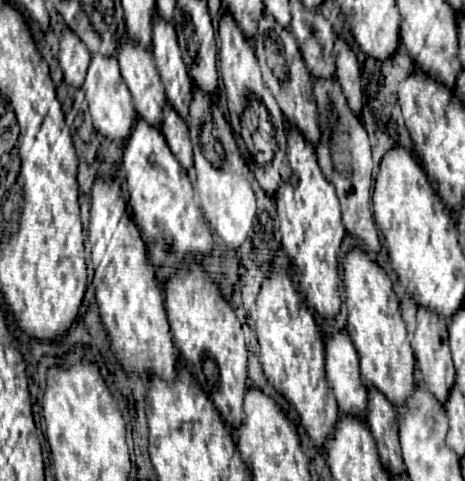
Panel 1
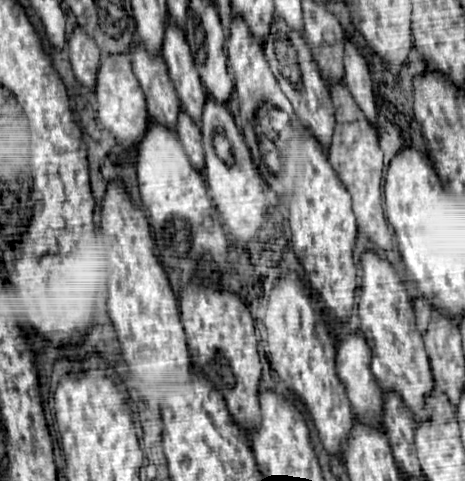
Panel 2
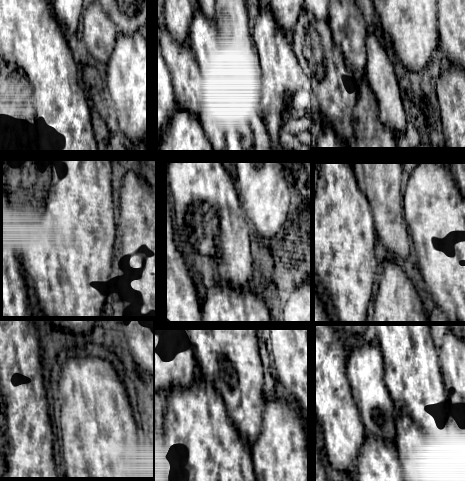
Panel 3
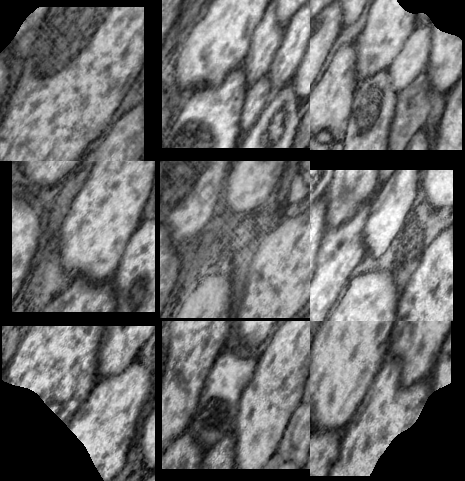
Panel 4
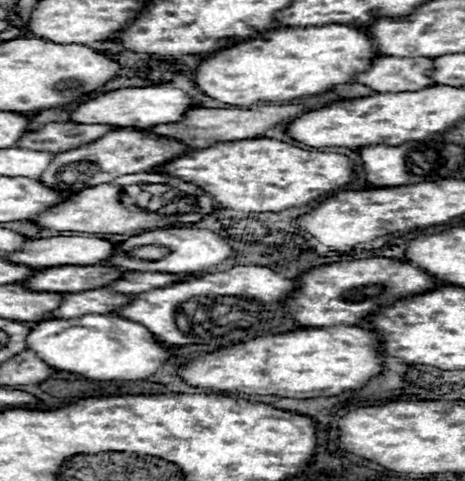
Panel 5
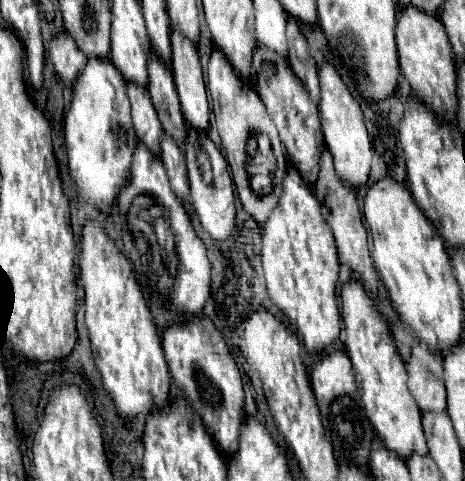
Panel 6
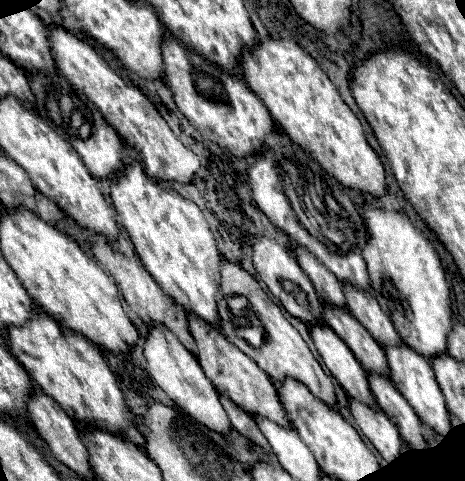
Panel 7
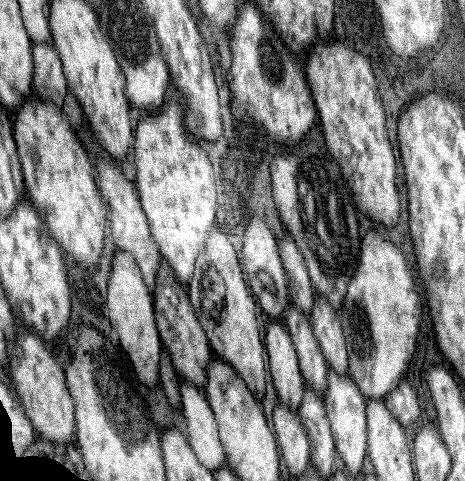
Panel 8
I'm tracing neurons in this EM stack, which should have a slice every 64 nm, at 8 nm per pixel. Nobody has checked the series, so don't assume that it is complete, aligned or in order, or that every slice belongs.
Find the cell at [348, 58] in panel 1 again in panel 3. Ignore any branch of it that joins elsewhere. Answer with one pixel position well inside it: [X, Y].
[380, 73]

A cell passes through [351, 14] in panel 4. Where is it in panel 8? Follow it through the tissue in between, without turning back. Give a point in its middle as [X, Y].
[289, 435]

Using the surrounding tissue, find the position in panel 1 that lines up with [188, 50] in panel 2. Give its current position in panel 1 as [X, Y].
[175, 53]

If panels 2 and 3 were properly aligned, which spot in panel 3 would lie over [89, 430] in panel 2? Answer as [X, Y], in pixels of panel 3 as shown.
[93, 412]

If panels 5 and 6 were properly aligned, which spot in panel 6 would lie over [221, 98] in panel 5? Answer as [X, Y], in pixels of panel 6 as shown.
[371, 203]

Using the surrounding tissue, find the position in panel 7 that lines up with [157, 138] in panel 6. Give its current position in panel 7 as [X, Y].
[353, 307]

